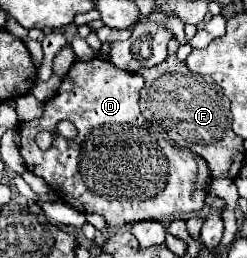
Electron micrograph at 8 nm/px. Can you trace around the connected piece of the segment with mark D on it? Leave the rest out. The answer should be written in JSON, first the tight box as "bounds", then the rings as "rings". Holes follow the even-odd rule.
{"bounds":[19,58,211,228],"rings":[[[93,58],[89,62],[77,60],[63,78],[57,94],[45,102],[43,116],[19,124],[21,156],[25,158],[27,170],[41,176],[65,204],[83,214],[99,214],[105,224],[113,228],[121,228],[133,222],[165,220],[169,216],[199,212],[207,198],[205,186],[211,180],[209,168],[205,166],[203,158],[193,154],[189,148],[173,144],[161,126],[143,118],[139,110],[141,88],[143,78],[139,74],[117,70],[111,62],[101,58]],[[59,120],[71,120],[79,130],[77,138],[67,140],[55,134],[53,146],[45,152],[39,150],[39,146],[35,144],[35,136],[41,130],[57,132]]]}

